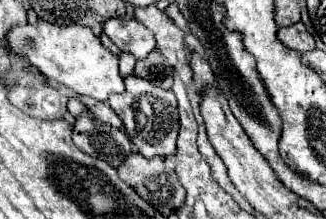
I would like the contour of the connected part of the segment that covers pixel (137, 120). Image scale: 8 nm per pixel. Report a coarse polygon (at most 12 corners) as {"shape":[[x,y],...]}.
{"shape":[[127,76],[109,106],[145,156],[177,150],[171,90]]}

